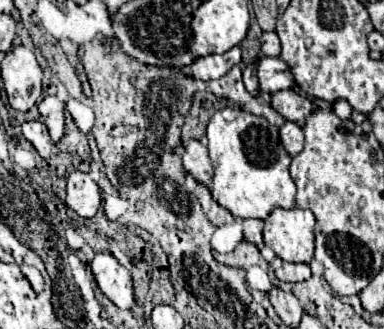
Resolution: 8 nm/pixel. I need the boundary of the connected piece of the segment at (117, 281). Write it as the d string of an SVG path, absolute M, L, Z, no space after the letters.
M110 252L96 254L90 266L96 276L96 284L106 298L110 298L118 308L136 306L130 270L124 268Z

